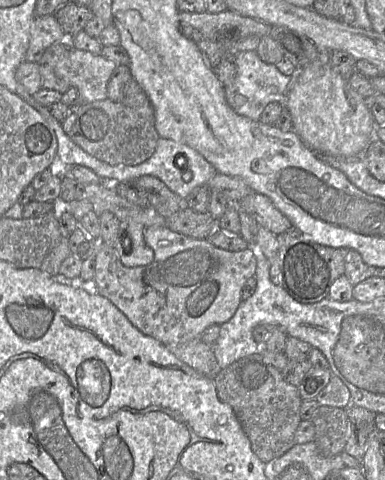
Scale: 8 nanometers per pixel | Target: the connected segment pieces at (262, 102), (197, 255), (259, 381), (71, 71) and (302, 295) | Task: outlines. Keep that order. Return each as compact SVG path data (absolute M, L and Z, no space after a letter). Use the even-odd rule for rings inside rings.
M256 51L235 54L235 64L235 79L224 91L227 103L237 114L259 121L265 106L270 102L279 102L287 108L286 94L292 86L291 76L282 74L276 65L262 61Z
M154 226L145 228L144 231L144 240L146 245L153 252L153 260L146 265L136 266L136 267L126 267L124 266L119 256L114 248L114 246L109 246L103 244L101 239L97 243L97 253L94 257L95 260L95 277L94 280L97 285L98 294L107 298L116 306L126 317L127 319L143 334L148 335L164 345L169 344L179 344L189 342L191 340L200 339L203 331L211 325L221 325L229 321L235 314L237 308L242 302L241 295L242 289L246 282L256 274L256 267L258 263L258 252L254 247L249 247L241 251L227 251L221 248L214 246L207 239L194 239L183 234L171 231L166 226Z
M260 353L241 358L223 368L214 378L218 398L229 404L247 435L252 451L264 463L281 457L295 445L295 432L302 421L302 399L297 386L285 381L280 370L267 363Z
M69 46L58 60L55 74L79 90L82 103L91 103L108 98L108 82L116 66L100 54Z
M296 229L277 235L282 287L297 301L311 304L329 296L333 282L345 272L350 249L320 245Z

